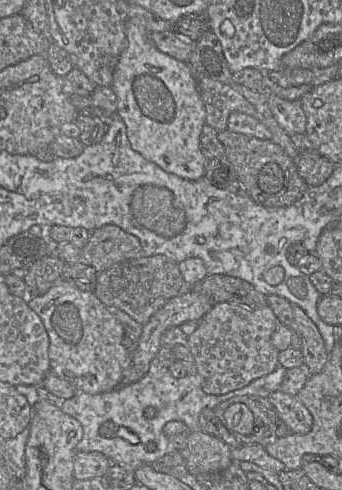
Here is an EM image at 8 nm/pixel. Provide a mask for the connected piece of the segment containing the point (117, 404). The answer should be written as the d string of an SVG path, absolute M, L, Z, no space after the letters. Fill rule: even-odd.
M157 356L151 361L148 372L137 382L104 393L89 394L78 392L74 397L66 400L55 400L59 408L67 415L75 418L83 428L83 437L78 443L76 450L80 452L100 452L107 456L112 464L118 464L129 472L134 472L142 464L151 464L152 462L162 459L166 454L173 454L176 450L168 441L164 434L164 426L170 421L182 421L188 428L189 432L199 431L199 415L202 410L213 409L218 404L236 397L249 396L255 399L258 396L268 397L270 393L280 389L281 383L287 369L278 365L277 368L268 375L252 381L247 386L231 391L222 395L206 394L200 383L198 374L187 375L183 378L175 378L171 375L169 368L164 367ZM147 407L153 407L156 414L153 418L148 419L144 415Z

